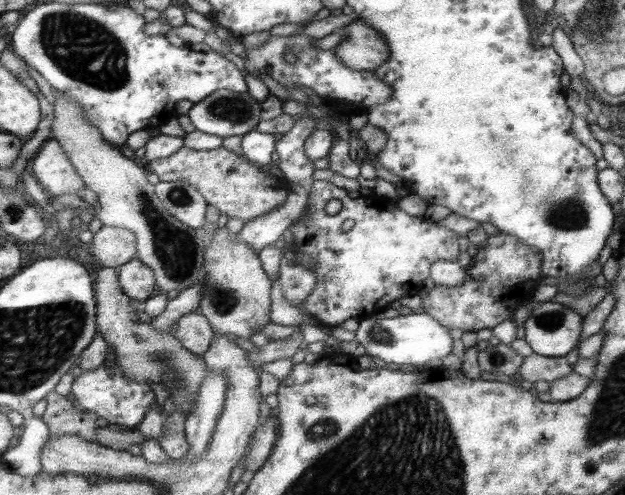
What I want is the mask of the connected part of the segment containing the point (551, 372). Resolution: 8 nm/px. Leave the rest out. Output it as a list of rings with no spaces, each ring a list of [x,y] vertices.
[[[535,352],[525,358],[519,369],[520,375],[530,383],[543,381],[552,384],[572,372],[573,366],[565,357],[546,357]]]

